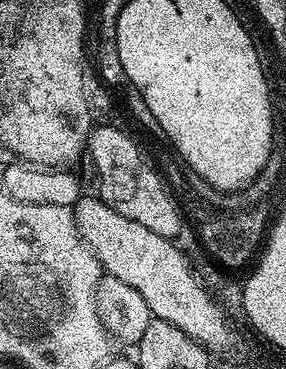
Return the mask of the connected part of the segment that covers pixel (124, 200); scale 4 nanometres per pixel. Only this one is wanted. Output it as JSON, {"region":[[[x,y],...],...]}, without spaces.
{"region":[[[103,122],[92,127],[87,137],[89,160],[95,163],[95,172],[99,175],[97,195],[100,200],[117,214],[125,214],[125,218],[141,222],[141,226],[153,230],[153,234],[161,234],[168,238],[178,237],[179,208],[173,197],[167,193],[163,185],[163,176],[155,169],[155,164],[139,149],[139,144],[127,132]]]}

